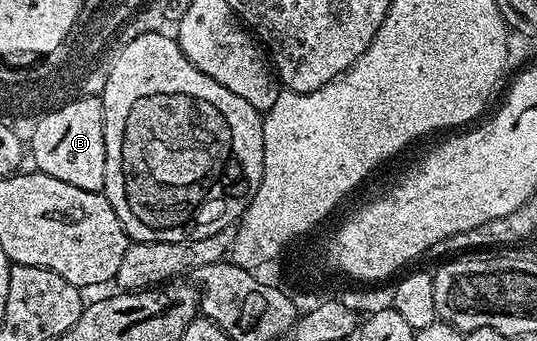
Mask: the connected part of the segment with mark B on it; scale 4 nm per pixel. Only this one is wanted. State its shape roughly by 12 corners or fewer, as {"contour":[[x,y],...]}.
{"contour":[[100,95],[41,123],[37,171],[104,193]]}

